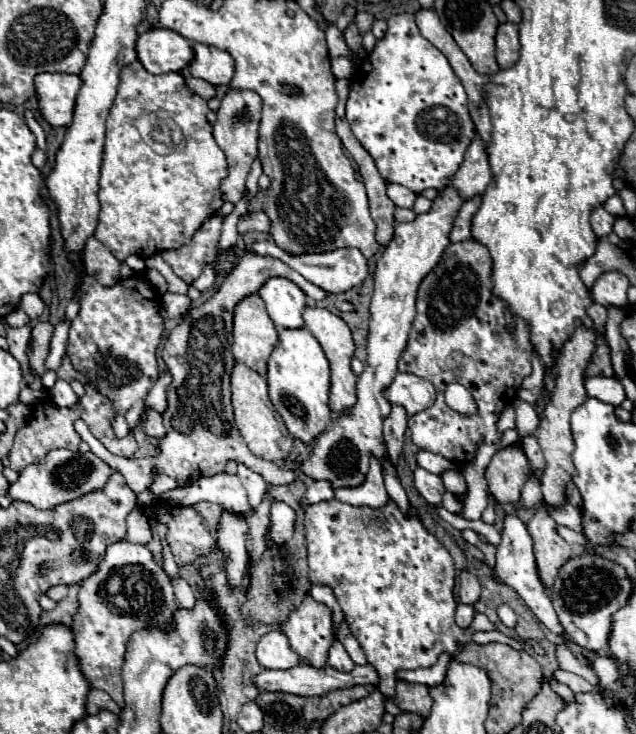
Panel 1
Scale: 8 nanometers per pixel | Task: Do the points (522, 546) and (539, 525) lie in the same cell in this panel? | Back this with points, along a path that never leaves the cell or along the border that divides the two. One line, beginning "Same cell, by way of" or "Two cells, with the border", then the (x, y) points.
Two cells, with the border (527, 523), (528, 532), (533, 540), (534, 558), (538, 567), (538, 574), (542, 584), (545, 585), (545, 589), (549, 592)

